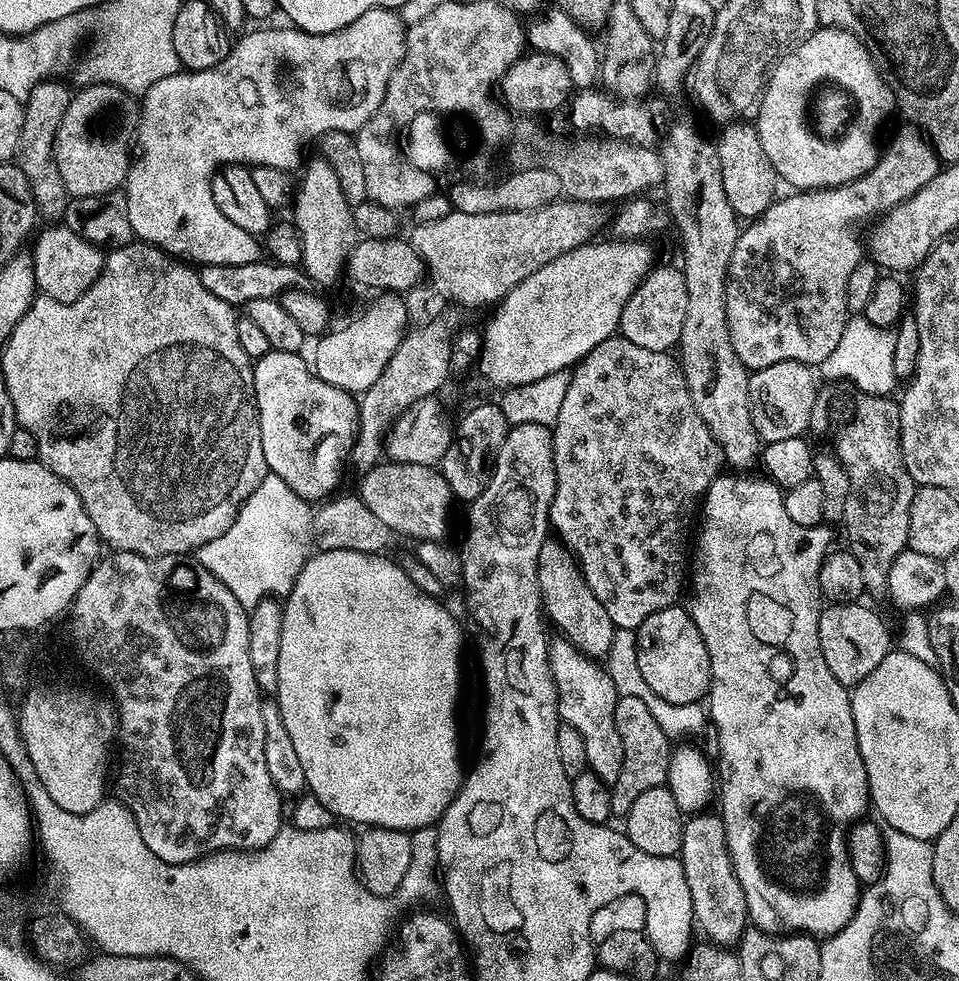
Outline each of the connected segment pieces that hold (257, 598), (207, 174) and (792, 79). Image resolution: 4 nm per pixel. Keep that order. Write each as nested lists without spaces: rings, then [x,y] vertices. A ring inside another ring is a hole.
[[[269,474],[264,477],[258,490],[254,490],[254,494],[246,498],[226,534],[218,534],[218,538],[206,542],[198,549],[198,562],[206,570],[210,570],[210,574],[214,574],[234,594],[234,598],[238,598],[238,602],[246,610],[256,608],[269,598],[287,597],[310,555],[308,544],[310,548],[314,540],[313,515],[309,501],[294,494],[294,490],[290,490],[290,486],[282,482],[282,478]]]
[[[375,8],[366,10],[362,18],[354,18],[350,26],[342,30],[334,30],[330,34],[310,34],[295,26],[288,28],[268,28],[272,26],[260,26],[257,32],[245,31],[240,41],[233,43],[228,50],[228,56],[218,62],[218,66],[206,70],[181,70],[174,74],[154,82],[148,92],[143,93],[140,106],[140,126],[136,130],[134,141],[134,155],[132,164],[128,168],[128,178],[124,182],[123,194],[126,198],[126,206],[130,210],[130,226],[132,235],[137,241],[145,244],[153,244],[155,248],[161,248],[177,260],[185,261],[193,266],[206,264],[224,266],[246,266],[246,262],[258,262],[262,259],[262,244],[255,236],[251,236],[246,230],[234,226],[226,214],[215,211],[210,203],[212,199],[212,176],[217,168],[226,164],[243,164],[245,166],[274,166],[285,170],[296,170],[301,167],[300,143],[307,136],[323,137],[326,132],[351,132],[360,131],[362,125],[370,122],[370,118],[382,106],[384,95],[388,89],[390,78],[394,70],[402,62],[404,47],[406,46],[406,25],[400,18],[399,11],[390,8]]]
[[[820,26],[817,27],[815,32],[811,32],[803,42],[785,52],[784,55],[776,61],[764,85],[764,95],[760,98],[758,111],[754,116],[754,127],[758,138],[762,142],[762,150],[766,150],[766,158],[770,158],[777,177],[779,177],[783,183],[785,180],[786,183],[793,184],[791,187],[796,190],[833,188],[839,184],[850,182],[862,174],[866,174],[876,164],[878,155],[876,135],[879,134],[880,127],[883,126],[884,119],[888,116],[888,111],[893,111],[893,108],[894,97],[892,91],[888,89],[888,83],[885,82],[884,77],[880,75],[880,71],[876,69],[876,64],[864,48],[863,42],[854,34],[844,32],[840,28],[825,28]]]

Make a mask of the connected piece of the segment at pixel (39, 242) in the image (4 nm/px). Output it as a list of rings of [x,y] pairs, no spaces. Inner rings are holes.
[[[44,226],[35,237],[36,245],[30,248],[34,278],[37,289],[43,295],[54,298],[58,302],[74,302],[94,286],[98,274],[104,265],[105,253],[97,245],[79,236],[67,226]],[[61,227],[61,228],[60,228]]]

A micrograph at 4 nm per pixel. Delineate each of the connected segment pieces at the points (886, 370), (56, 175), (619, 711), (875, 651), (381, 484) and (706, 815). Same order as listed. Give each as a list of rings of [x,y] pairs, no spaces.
[[[853,315],[842,330],[842,336],[838,338],[838,344],[831,351],[830,358],[819,364],[819,375],[824,375],[828,382],[847,382],[866,394],[888,396],[891,388],[898,384],[898,378],[894,374],[895,337],[892,328],[879,328],[864,319],[863,315]]]
[[[57,78],[43,80],[24,100],[24,117],[22,118],[22,134],[18,134],[18,150],[14,157],[16,167],[20,168],[32,187],[36,211],[45,221],[60,222],[64,220],[64,212],[68,208],[69,194],[62,182],[62,174],[58,170],[58,162],[54,158],[54,138],[58,134],[58,126],[62,126],[62,118],[66,115],[66,106],[70,106],[74,92],[68,89]]]
[[[620,696],[617,699],[614,706],[614,726],[618,730],[618,738],[622,738],[624,757],[622,774],[618,774],[618,778],[610,786],[610,806],[613,817],[624,818],[627,817],[630,806],[634,806],[636,799],[641,794],[646,794],[646,790],[667,785],[673,745],[670,737],[664,733],[662,726],[658,726],[658,722],[654,722],[650,710],[639,698]]]
[[[864,602],[851,604],[829,603],[820,613],[818,622],[818,638],[822,646],[822,658],[826,658],[826,666],[830,666],[830,674],[838,678],[844,687],[851,690],[886,658],[890,651],[888,644],[888,628],[884,620]]]
[[[381,462],[374,465],[368,473],[361,475],[358,481],[360,481],[360,489],[358,489],[360,501],[366,506],[370,506],[371,512],[381,522],[386,522],[386,526],[393,534],[400,535],[401,532],[402,535],[409,536],[412,542],[422,540],[443,541],[447,537],[444,535],[448,532],[448,519],[452,516],[454,497],[444,473],[439,467]]]
[[[705,810],[685,819],[678,859],[686,874],[695,927],[699,931],[701,928],[711,943],[729,950],[735,949],[745,930],[750,927],[748,907],[742,886],[738,883],[738,874],[734,874],[734,866],[730,862],[724,824],[715,811]]]

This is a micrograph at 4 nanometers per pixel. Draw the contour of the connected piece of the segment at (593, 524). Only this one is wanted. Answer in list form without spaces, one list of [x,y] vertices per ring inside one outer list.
[[[619,334],[606,338],[606,342],[598,342],[590,354],[586,354],[571,369],[572,381],[563,399],[558,418],[550,428],[552,434],[552,461],[556,471],[556,489],[552,505],[548,511],[548,522],[561,544],[565,544],[580,566],[580,573],[586,578],[590,590],[594,590],[594,598],[606,606],[606,614],[610,614],[612,623],[617,628],[639,629],[652,612],[666,610],[677,603],[680,591],[686,588],[686,572],[684,576],[684,551],[690,548],[690,532],[688,536],[688,519],[692,511],[697,511],[698,501],[708,491],[714,477],[721,475],[725,467],[724,448],[710,434],[706,422],[694,410],[694,402],[690,398],[690,390],[684,381],[684,373],[680,365],[669,353],[646,350],[642,346],[634,346],[626,337]]]

